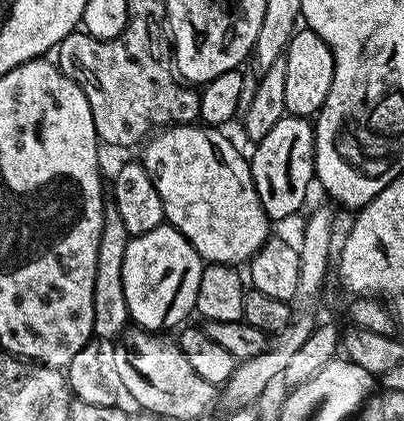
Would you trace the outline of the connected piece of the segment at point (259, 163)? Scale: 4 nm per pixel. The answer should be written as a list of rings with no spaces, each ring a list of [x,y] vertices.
[[[286,113],[267,133],[267,137],[256,140],[257,147],[249,159],[249,168],[259,201],[271,221],[289,219],[305,203],[309,195],[309,186],[314,186],[315,137],[314,124],[308,118]]]

